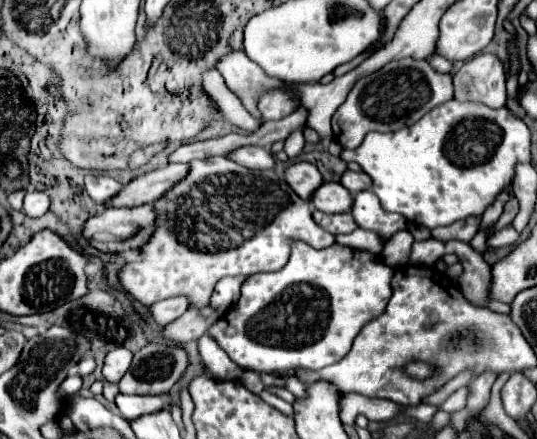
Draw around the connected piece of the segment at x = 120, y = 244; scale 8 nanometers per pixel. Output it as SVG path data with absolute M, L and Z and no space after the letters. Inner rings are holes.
M108 207L102 215L94 215L84 225L84 237L100 251L122 253L140 249L154 233L154 207Z

